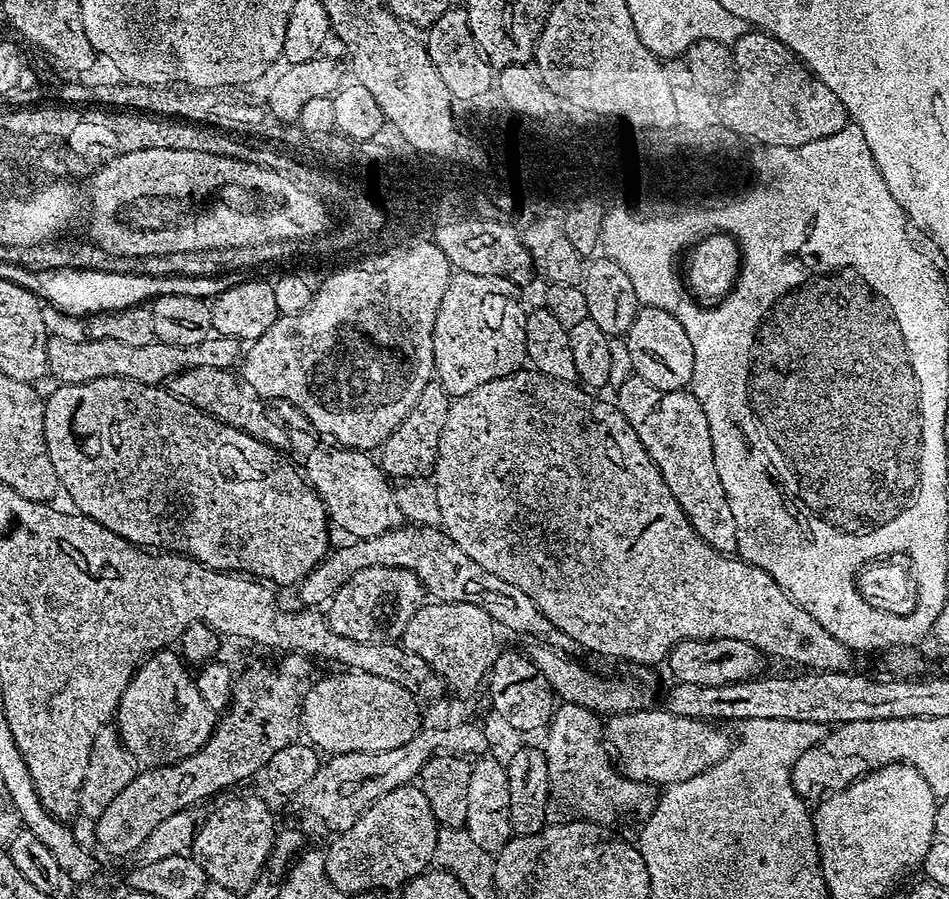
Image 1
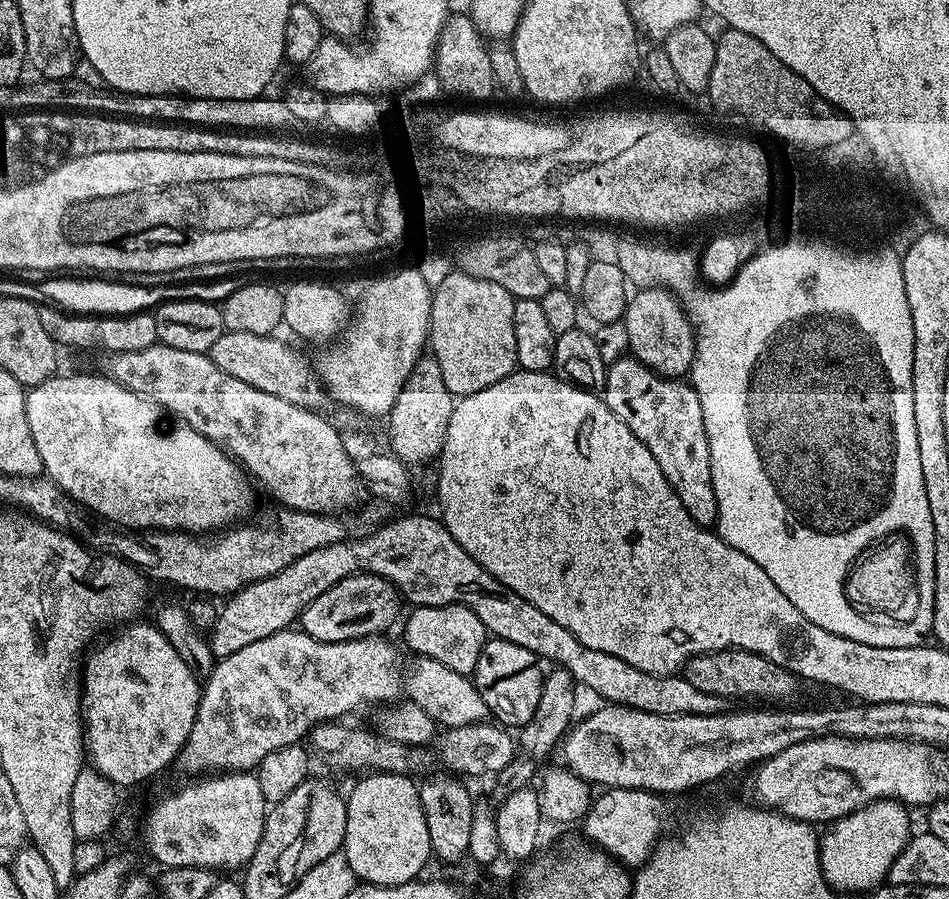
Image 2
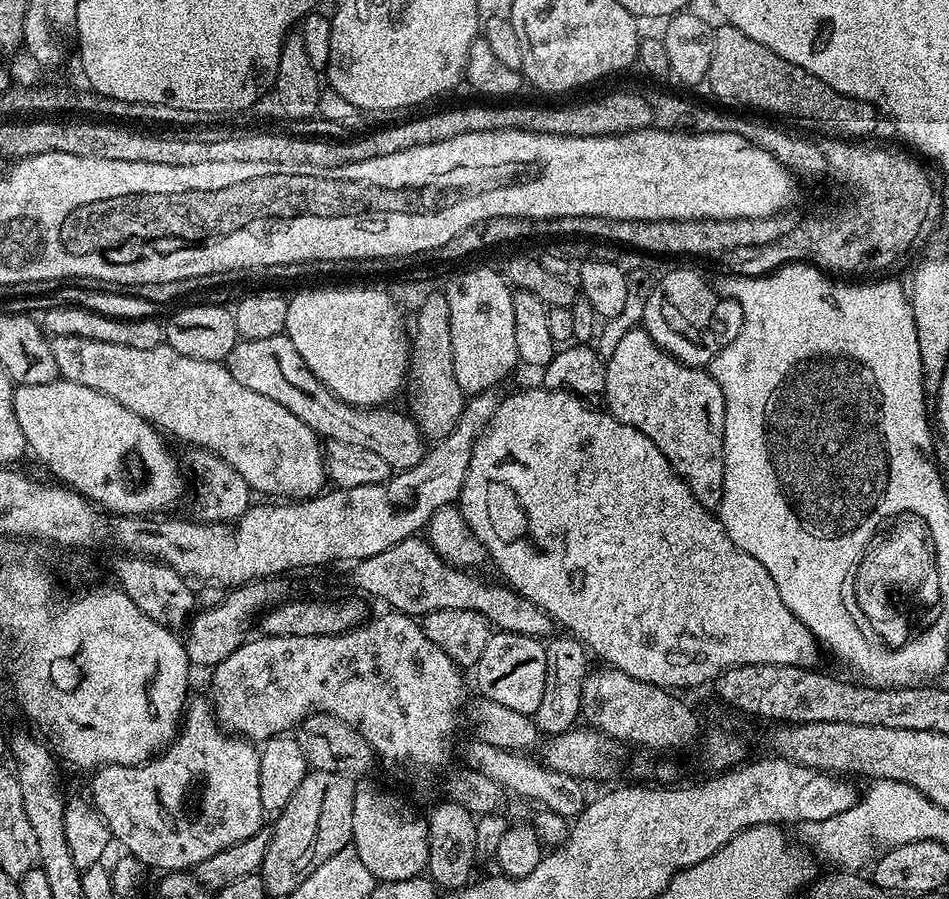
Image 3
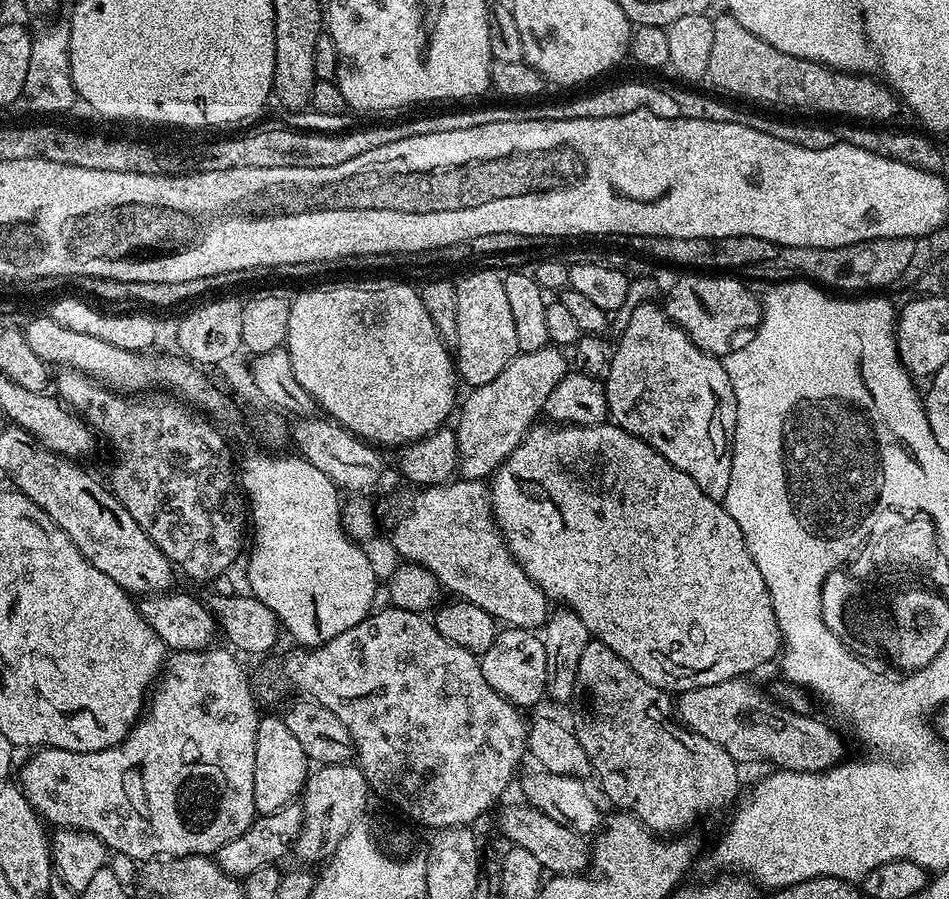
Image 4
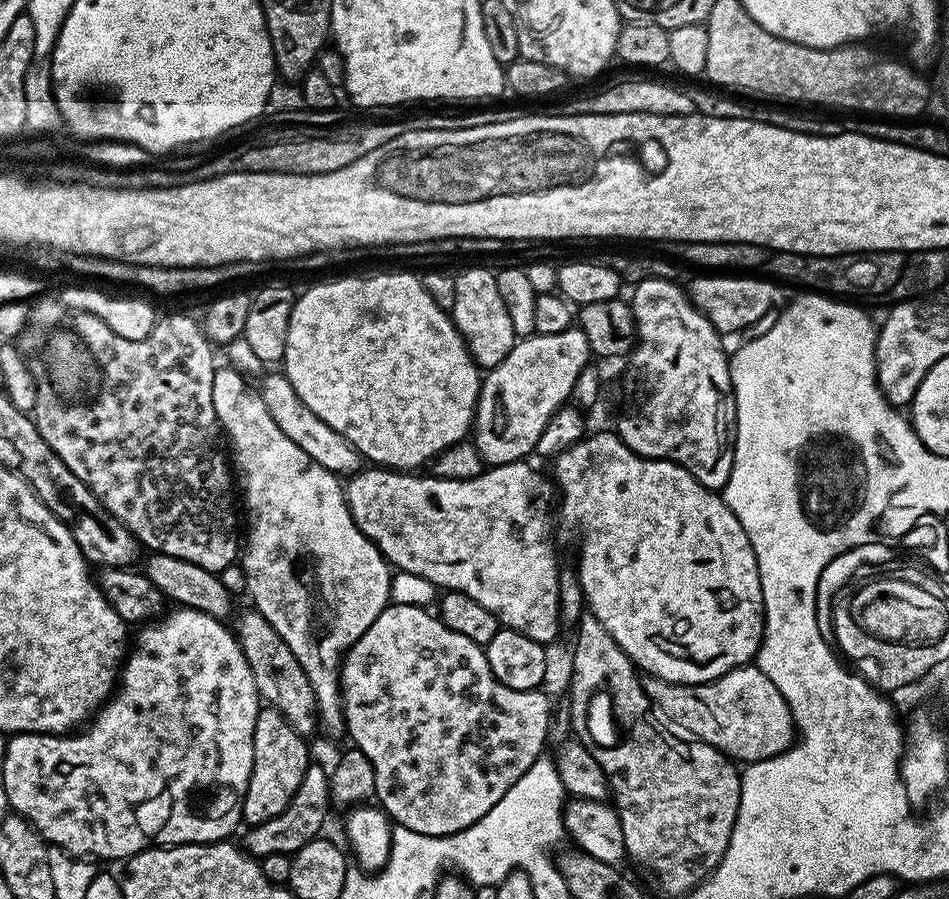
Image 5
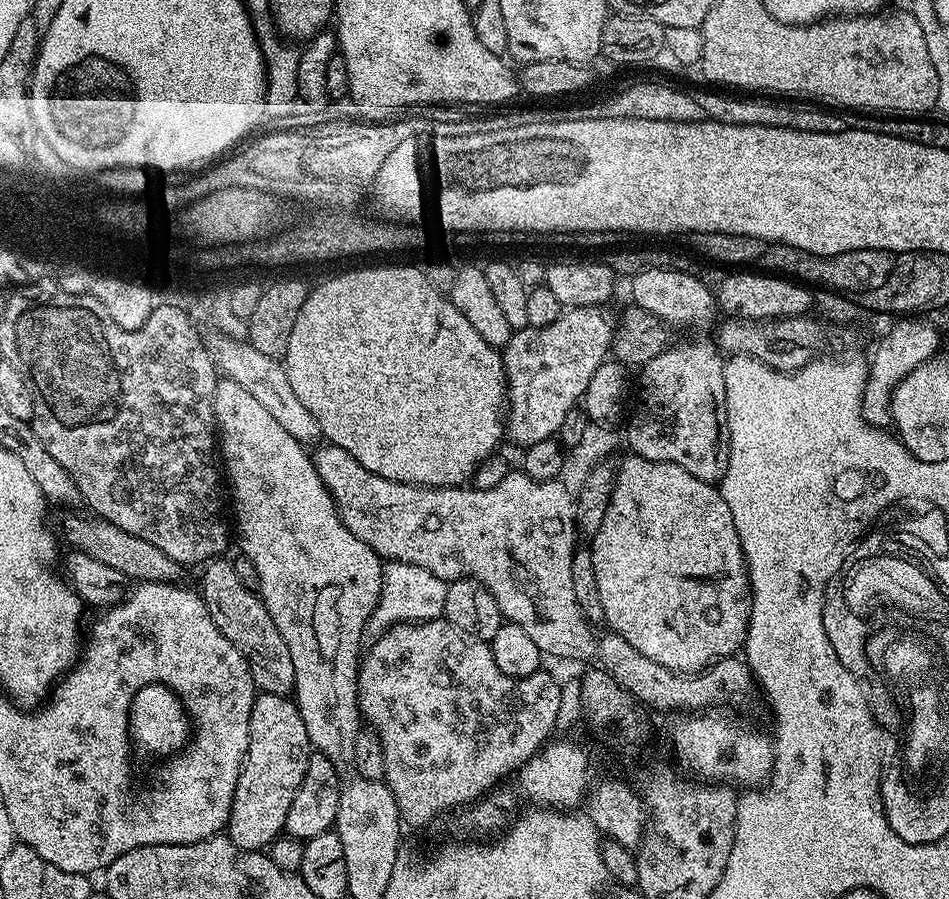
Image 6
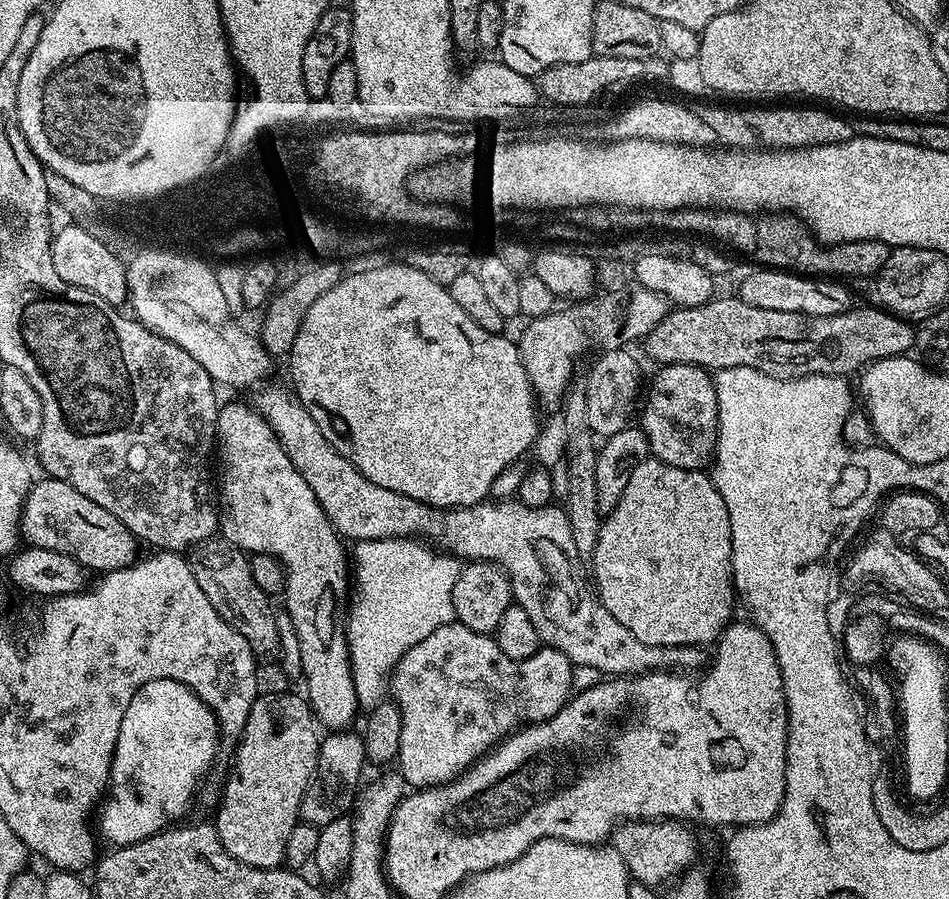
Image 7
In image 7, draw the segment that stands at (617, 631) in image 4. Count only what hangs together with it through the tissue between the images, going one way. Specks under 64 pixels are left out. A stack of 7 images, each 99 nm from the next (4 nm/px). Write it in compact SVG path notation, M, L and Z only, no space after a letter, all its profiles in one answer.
M655 458L642 461L634 474L630 474L630 482L626 482L626 494L622 494L618 506L600 525L590 572L606 610L610 610L638 642L663 648L715 645L733 619L734 585L730 514L711 475L704 470L670 466Z

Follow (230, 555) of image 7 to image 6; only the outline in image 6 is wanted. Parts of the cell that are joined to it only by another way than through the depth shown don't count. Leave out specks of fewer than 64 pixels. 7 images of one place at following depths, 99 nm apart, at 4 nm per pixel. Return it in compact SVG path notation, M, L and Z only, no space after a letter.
M231 559L209 560L203 565L202 572L204 577L198 591L210 610L210 618L214 618L214 626L218 626L218 630L222 630L222 634L226 634L226 638L230 638L233 646L246 658L257 689L270 694L289 695L296 686L294 661L290 659L290 649L282 634L278 634L278 626L274 626L274 618L270 618L270 610L266 610L263 600L253 589L243 585Z

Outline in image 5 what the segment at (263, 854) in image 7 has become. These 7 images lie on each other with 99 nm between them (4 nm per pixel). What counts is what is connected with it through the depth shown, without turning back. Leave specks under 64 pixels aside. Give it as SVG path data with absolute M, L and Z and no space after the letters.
M271 706L261 707L258 722L254 726L254 766L244 799L245 825L262 824L282 814L286 806L300 789L302 774L306 774L310 763L305 737L298 735L286 722L284 715Z

